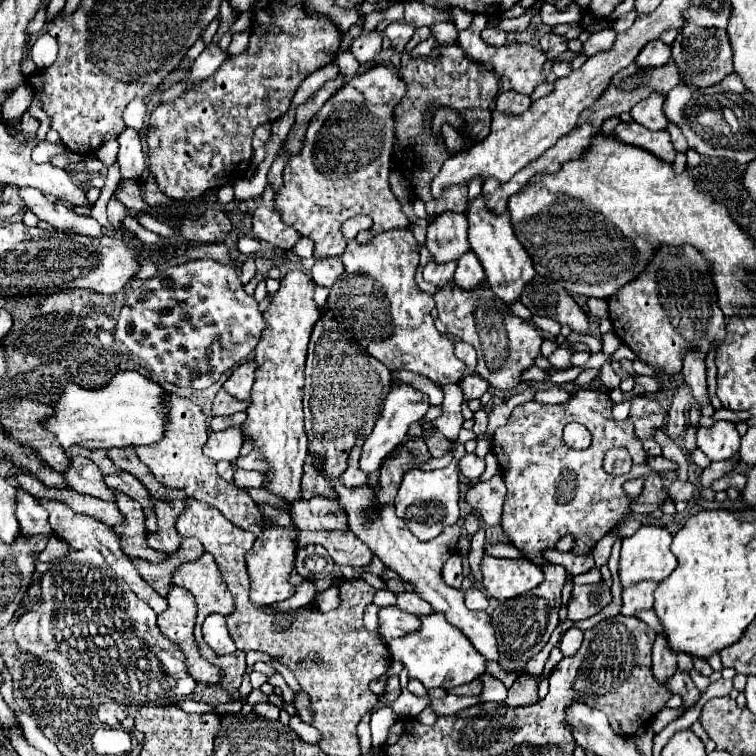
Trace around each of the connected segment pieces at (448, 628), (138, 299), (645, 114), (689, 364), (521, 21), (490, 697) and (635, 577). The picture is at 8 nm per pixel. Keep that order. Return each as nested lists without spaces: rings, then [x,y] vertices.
[[[431,613],[421,617],[421,629],[405,635],[403,639],[391,639],[389,643],[391,657],[395,661],[401,661],[409,669],[409,677],[419,679],[427,689],[429,687],[457,687],[463,683],[471,683],[473,679],[479,679],[487,671],[487,661],[475,651],[475,647],[465,639],[457,627],[449,625],[443,613]]]
[[[197,259],[169,267],[133,289],[121,309],[115,337],[167,383],[207,389],[225,371],[247,361],[265,327],[265,317],[257,301],[243,291],[237,271],[213,259]]]
[[[649,95],[645,101],[637,103],[633,109],[631,109],[631,117],[633,121],[637,121],[639,125],[651,129],[651,131],[661,131],[661,129],[667,129],[667,119],[661,111],[661,105],[663,105],[663,95]]]
[[[689,351],[689,355],[685,355],[683,359],[683,379],[685,383],[691,387],[693,397],[701,403],[701,413],[705,417],[713,415],[713,407],[709,405],[705,393],[707,393],[707,365],[705,365],[705,353],[703,351]]]
[[[539,1],[535,7],[527,9],[527,11],[525,11],[525,15],[521,15],[521,17],[517,17],[517,19],[501,19],[499,29],[502,29],[507,33],[521,33],[521,31],[525,31],[525,29],[529,27],[529,23],[531,23],[533,15],[539,11],[539,7],[541,7],[541,5],[543,5],[543,1]]]
[[[487,673],[487,675],[483,675],[483,677],[481,677],[481,681],[483,681],[483,679],[489,679],[491,683],[483,682],[483,690],[480,694],[481,703],[485,703],[487,701],[502,703],[507,697],[508,689],[506,689],[501,681],[493,677],[493,675],[489,675],[489,673]]]
[[[643,525],[635,535],[623,539],[621,559],[619,559],[621,585],[629,587],[639,581],[645,581],[645,579],[659,583],[665,577],[669,577],[673,573],[673,569],[677,567],[677,557],[669,549],[671,539],[673,539],[673,535],[665,527],[657,527],[657,525]]]

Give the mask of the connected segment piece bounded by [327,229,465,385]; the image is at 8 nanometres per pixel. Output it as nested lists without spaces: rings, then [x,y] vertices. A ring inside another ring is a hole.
[[[411,229],[383,231],[365,245],[351,239],[341,259],[345,273],[331,287],[327,299],[327,305],[341,327],[389,371],[407,369],[429,377],[437,385],[459,383],[465,375],[465,363],[455,357],[449,337],[443,337],[433,325],[433,297],[423,293],[415,283],[419,243]]]

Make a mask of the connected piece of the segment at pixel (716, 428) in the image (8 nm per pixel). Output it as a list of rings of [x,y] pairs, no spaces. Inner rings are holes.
[[[715,421],[711,427],[699,427],[697,447],[711,461],[731,459],[739,451],[739,433],[729,421]]]

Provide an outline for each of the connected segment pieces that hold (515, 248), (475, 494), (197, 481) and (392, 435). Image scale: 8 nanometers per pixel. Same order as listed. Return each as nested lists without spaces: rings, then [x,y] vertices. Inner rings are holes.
[[[475,197],[467,207],[467,219],[469,219],[469,245],[477,253],[485,269],[487,283],[491,285],[493,293],[499,299],[503,299],[505,303],[515,303],[521,295],[521,289],[533,279],[535,269],[525,247],[521,247],[521,243],[515,237],[513,225],[509,223],[509,213],[505,211],[505,215],[493,215],[493,211],[485,207],[485,199]]]
[[[495,473],[489,481],[481,481],[477,487],[471,487],[465,495],[467,503],[481,515],[481,519],[493,527],[499,525],[507,489],[501,473]]]
[[[169,395],[167,403],[171,407],[167,433],[159,443],[135,446],[139,459],[145,465],[149,465],[151,473],[165,487],[183,489],[187,493],[187,497],[193,497],[197,501],[205,501],[205,503],[217,507],[233,525],[237,525],[245,531],[251,531],[255,537],[259,537],[263,533],[263,519],[261,519],[261,513],[259,513],[257,505],[253,503],[253,499],[245,491],[237,489],[233,483],[223,481],[217,475],[215,461],[205,457],[201,451],[209,437],[207,435],[207,419],[205,419],[203,411],[193,401],[177,397],[177,395]]]
[[[395,381],[385,403],[383,403],[383,411],[381,411],[381,417],[377,419],[371,435],[367,437],[365,445],[363,445],[363,455],[361,455],[361,469],[365,473],[373,473],[377,471],[377,467],[381,467],[381,461],[399,445],[403,443],[405,435],[407,435],[407,429],[411,423],[419,421],[429,409],[429,399],[425,393],[421,393],[419,389],[415,389],[413,385],[407,385],[403,381]]]

